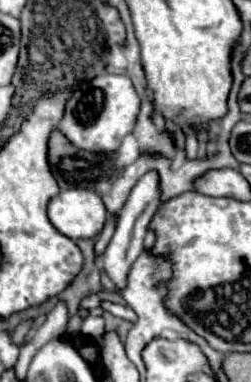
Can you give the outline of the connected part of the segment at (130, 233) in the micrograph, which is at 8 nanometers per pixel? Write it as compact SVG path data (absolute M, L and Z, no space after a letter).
M147 171L131 189L125 205L119 211L119 221L117 221L117 229L107 245L107 249L103 251L101 259L103 259L103 271L107 273L107 277L119 287L125 289L127 287L127 273L131 269L131 265L135 263L135 259L141 255L141 251L145 249L145 239L147 239L147 225L149 219L153 217L153 213L159 209L161 203L161 191L159 191L159 175L157 171Z

